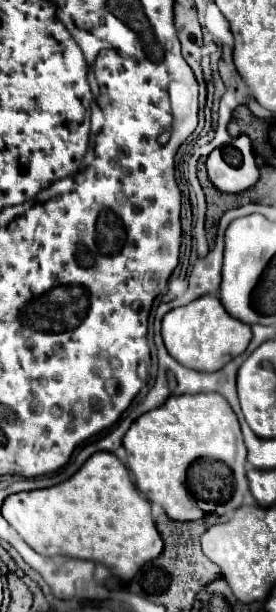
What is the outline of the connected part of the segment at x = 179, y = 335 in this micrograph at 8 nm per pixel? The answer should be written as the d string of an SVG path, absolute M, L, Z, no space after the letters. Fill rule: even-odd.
M205 295L197 301L191 301L185 307L177 307L169 311L163 317L161 335L165 347L175 357L175 361L181 361L181 365L195 371L217 371L247 349L251 341L251 327L231 317L221 305L219 297Z

